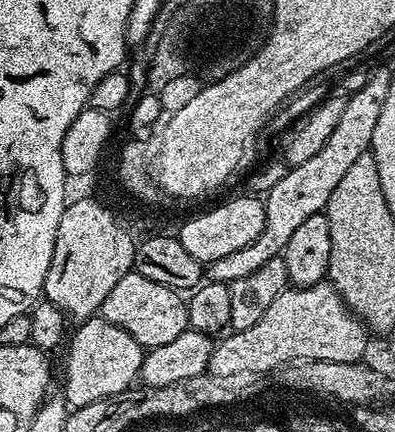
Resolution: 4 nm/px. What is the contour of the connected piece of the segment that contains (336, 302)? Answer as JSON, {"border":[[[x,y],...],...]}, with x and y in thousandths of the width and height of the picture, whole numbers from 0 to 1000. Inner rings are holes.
{"border":[[[838,653],[795,655],[780,664],[739,662],[734,669],[714,674],[701,688],[701,697],[691,697],[691,706],[681,706],[681,715],[671,715],[671,734],[661,734],[661,743],[651,743],[651,752],[630,752],[630,762],[567,773],[537,801],[529,859],[572,873],[590,873],[600,866],[666,873],[673,870],[673,859],[699,856],[696,861],[704,861],[749,836],[780,831],[904,840],[922,829],[919,819],[929,813],[929,782],[934,782],[929,759],[891,720],[881,720],[876,701]]]}

